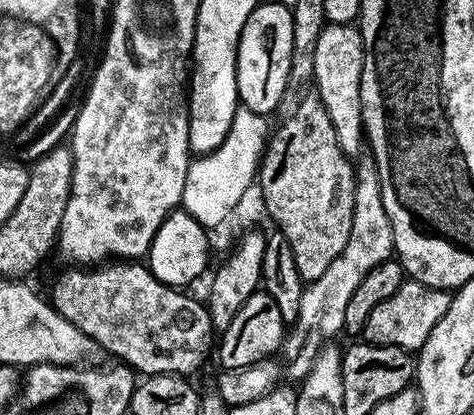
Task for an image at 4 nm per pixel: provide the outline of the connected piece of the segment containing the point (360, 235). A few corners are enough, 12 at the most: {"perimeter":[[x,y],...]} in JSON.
{"perimeter":[[373,158],[356,167],[352,233],[303,286],[280,355],[301,381],[356,285],[394,251]]}

